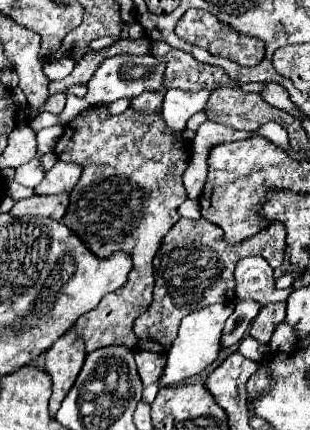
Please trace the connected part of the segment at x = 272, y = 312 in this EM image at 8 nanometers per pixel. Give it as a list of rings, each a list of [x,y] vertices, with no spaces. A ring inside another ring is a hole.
[[[270,303],[270,305],[264,305],[260,309],[260,313],[256,315],[256,319],[252,321],[250,325],[250,335],[254,339],[258,339],[260,343],[268,343],[272,333],[274,333],[274,327],[286,317],[286,305],[284,303]]]

